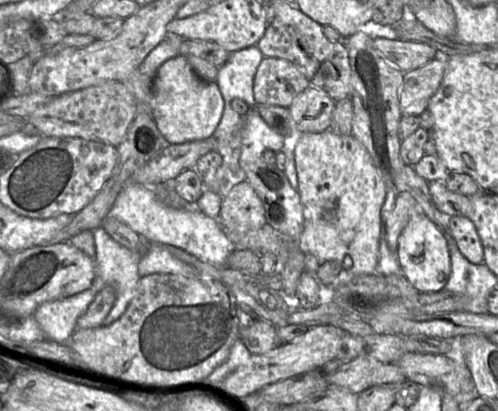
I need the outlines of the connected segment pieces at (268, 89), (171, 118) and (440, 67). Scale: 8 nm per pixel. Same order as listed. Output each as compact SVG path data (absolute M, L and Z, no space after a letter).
M264 56L253 83L256 105L289 108L310 85L309 79L293 63L282 58Z
M184 55L165 61L153 77L150 113L168 145L212 137L223 109L224 99L218 85L199 78Z
M436 57L417 69L404 73L400 90L401 115L420 116L438 90L446 69L446 58Z

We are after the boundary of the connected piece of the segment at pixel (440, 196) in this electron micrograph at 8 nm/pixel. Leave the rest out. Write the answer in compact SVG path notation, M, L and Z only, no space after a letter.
M444 181L428 182L428 188L433 204L445 216L462 216L470 219L473 208L468 196L449 191Z

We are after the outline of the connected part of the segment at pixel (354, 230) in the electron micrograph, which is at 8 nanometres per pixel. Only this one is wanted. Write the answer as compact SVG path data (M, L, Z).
M332 130L298 134L295 146L298 192L304 212L304 228L297 243L302 252L313 256L319 264L336 261L356 276L376 273L379 261L381 207L387 186L365 146L353 135L338 135Z

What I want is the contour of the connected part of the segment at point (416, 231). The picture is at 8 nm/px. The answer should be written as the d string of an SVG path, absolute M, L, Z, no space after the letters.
M421 211L409 220L398 238L396 256L401 273L420 293L438 292L445 288L451 273L451 258L444 233Z

